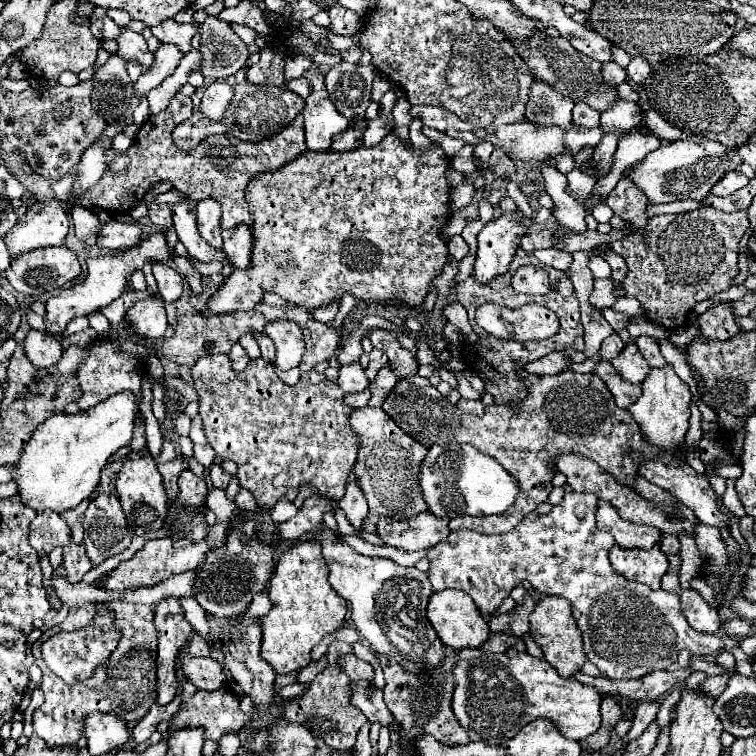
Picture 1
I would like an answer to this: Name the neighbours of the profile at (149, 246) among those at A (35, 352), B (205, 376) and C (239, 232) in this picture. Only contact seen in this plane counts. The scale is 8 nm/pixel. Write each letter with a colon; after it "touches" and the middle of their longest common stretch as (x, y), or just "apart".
A: touches (51, 335)
B: apart
C: apart

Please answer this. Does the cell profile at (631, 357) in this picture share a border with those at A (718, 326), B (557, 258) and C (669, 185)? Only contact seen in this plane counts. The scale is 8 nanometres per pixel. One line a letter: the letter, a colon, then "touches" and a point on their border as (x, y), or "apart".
A: apart
B: apart
C: apart

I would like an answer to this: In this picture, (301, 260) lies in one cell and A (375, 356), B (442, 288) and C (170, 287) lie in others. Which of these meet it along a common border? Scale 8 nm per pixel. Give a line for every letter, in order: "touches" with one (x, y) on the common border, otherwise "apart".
A: apart
B: touches (441, 272)
C: apart

